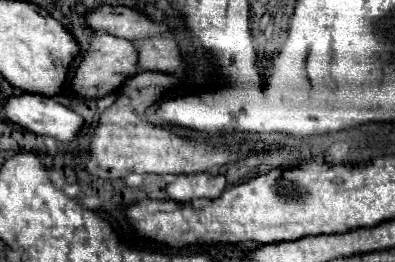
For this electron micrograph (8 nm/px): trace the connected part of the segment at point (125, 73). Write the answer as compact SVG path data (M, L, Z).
M98 34L94 38L94 48L88 52L88 56L82 60L76 78L72 80L74 90L88 98L102 98L106 94L116 92L122 88L122 84L140 72L138 66L138 52L126 38L116 38L110 34Z

